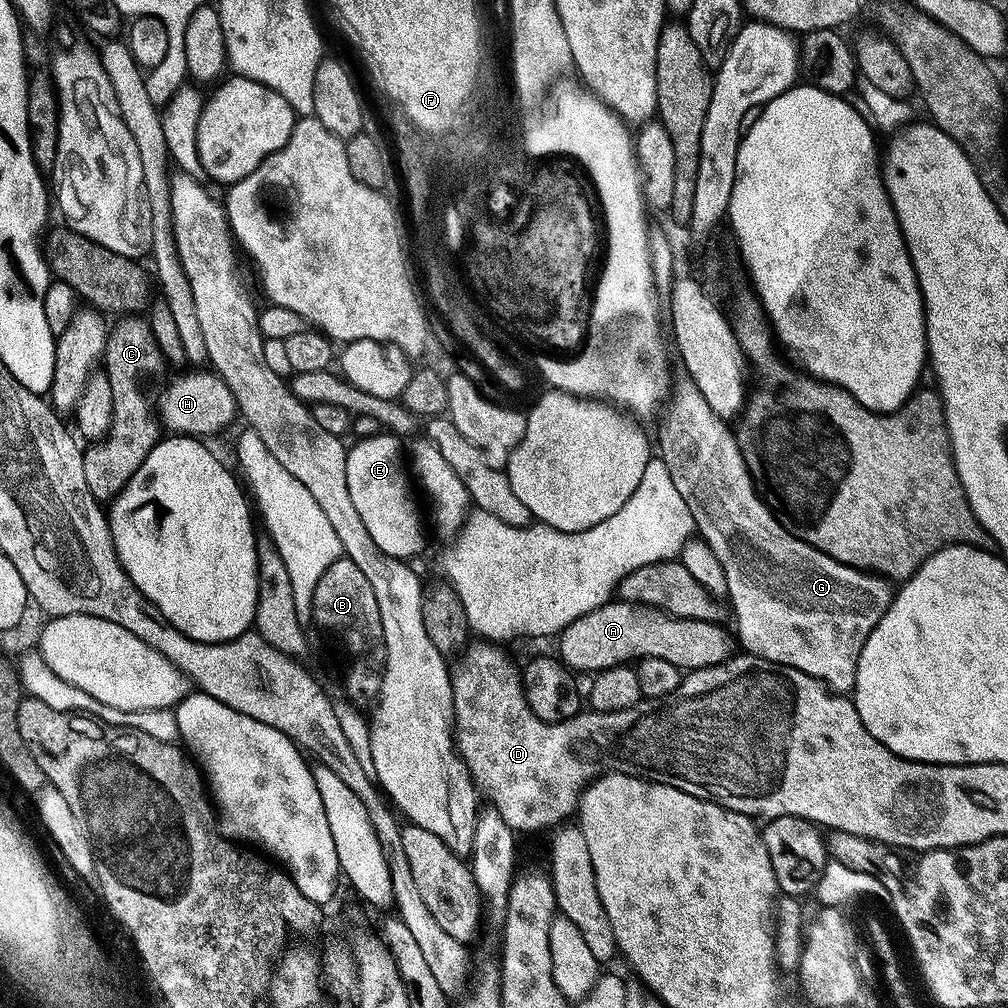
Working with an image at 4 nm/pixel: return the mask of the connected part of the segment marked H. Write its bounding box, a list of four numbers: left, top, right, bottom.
[156,368,238,438]

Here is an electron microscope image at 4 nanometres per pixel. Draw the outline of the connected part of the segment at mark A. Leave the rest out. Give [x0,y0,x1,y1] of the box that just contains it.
[558,598,734,674]

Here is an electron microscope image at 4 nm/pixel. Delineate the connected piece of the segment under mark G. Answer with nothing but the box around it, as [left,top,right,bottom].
[658,378,893,693]

